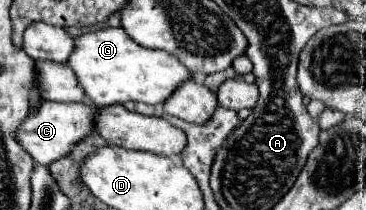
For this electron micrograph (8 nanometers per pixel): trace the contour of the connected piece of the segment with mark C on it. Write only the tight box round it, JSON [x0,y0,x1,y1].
[16,100,96,166]

